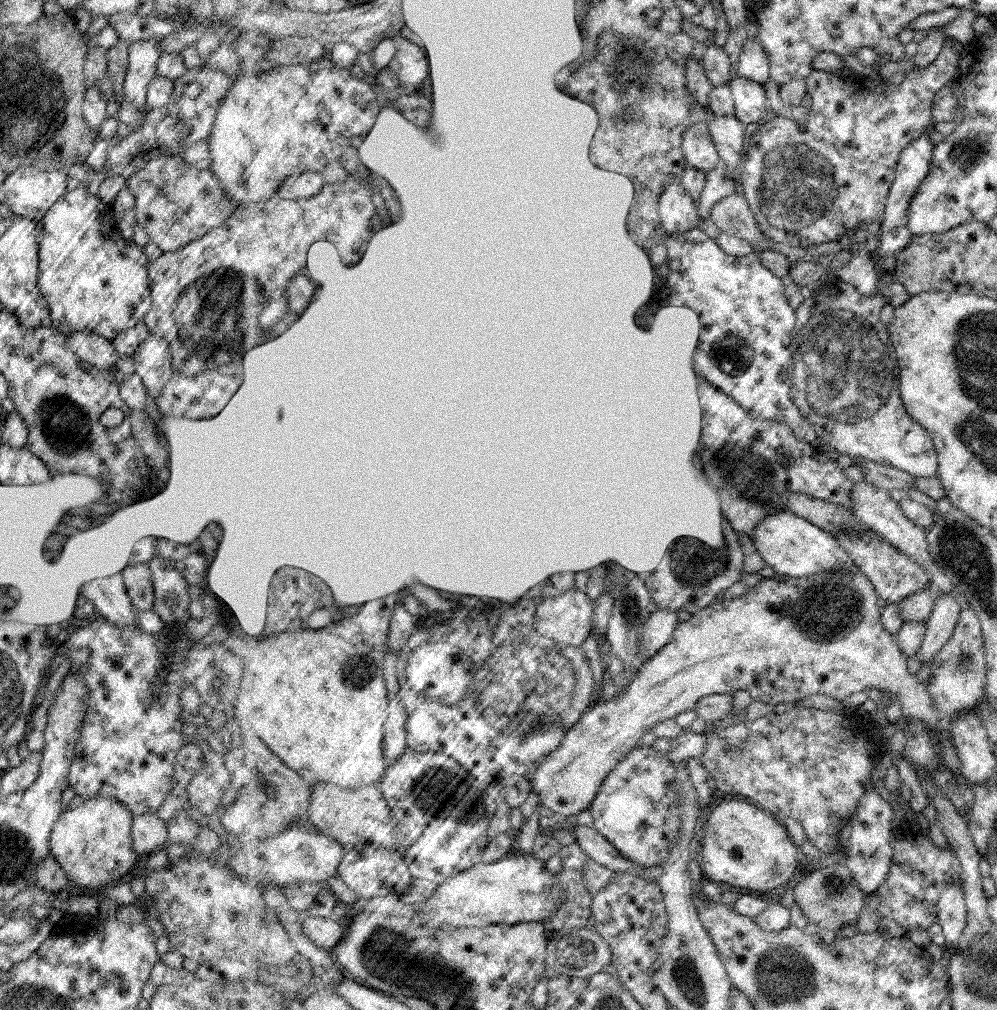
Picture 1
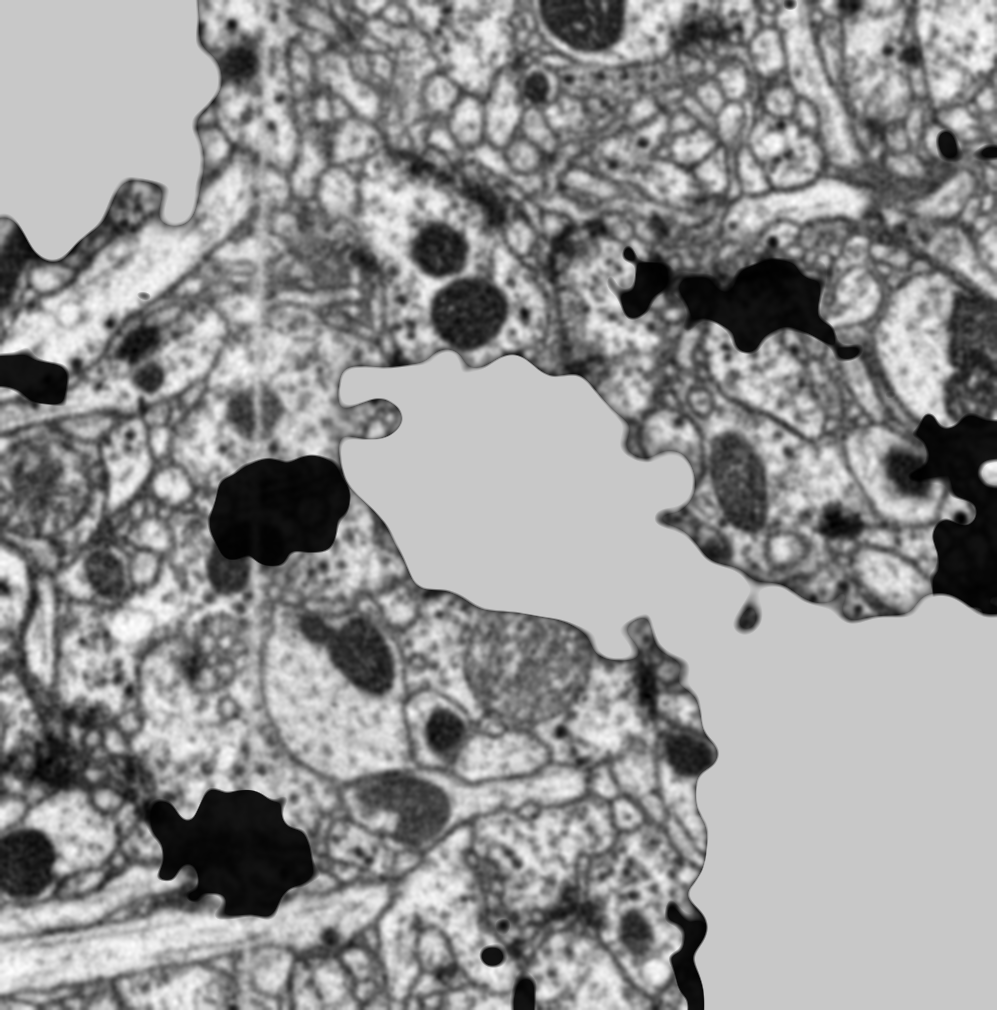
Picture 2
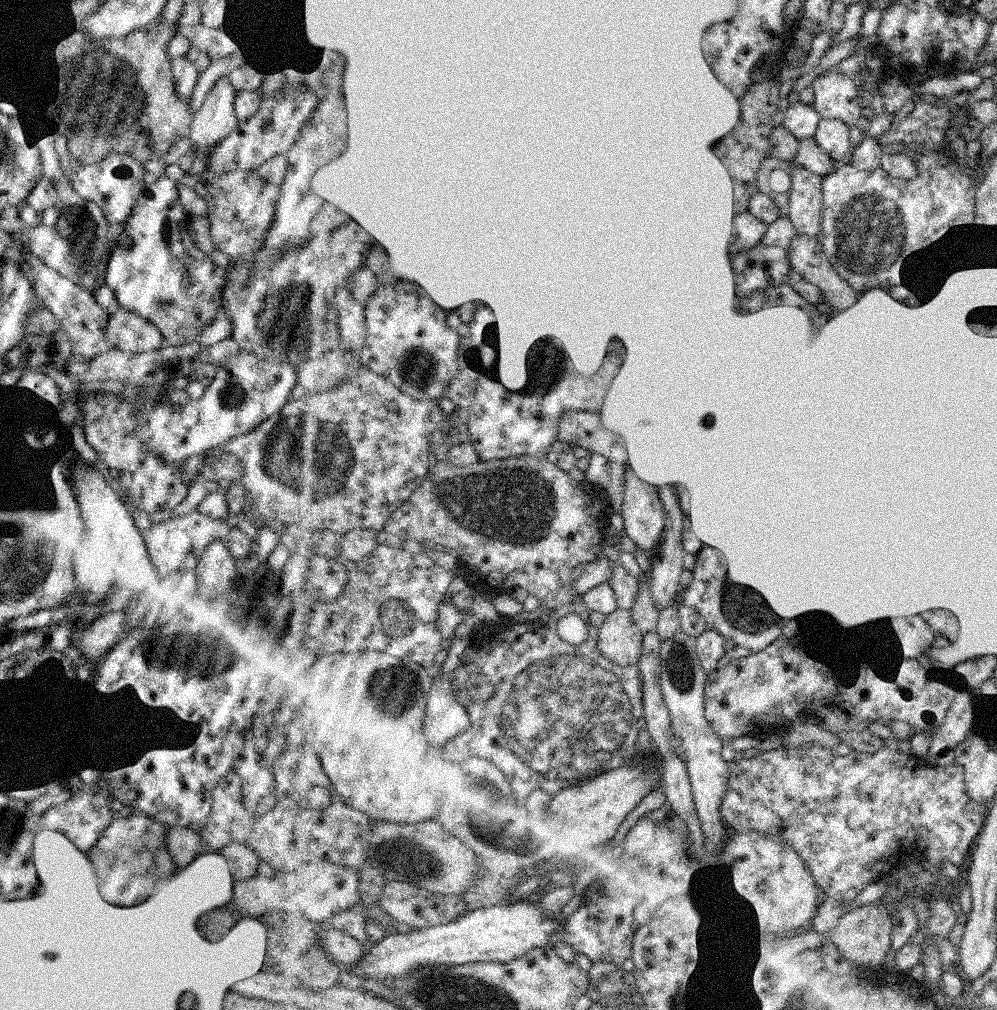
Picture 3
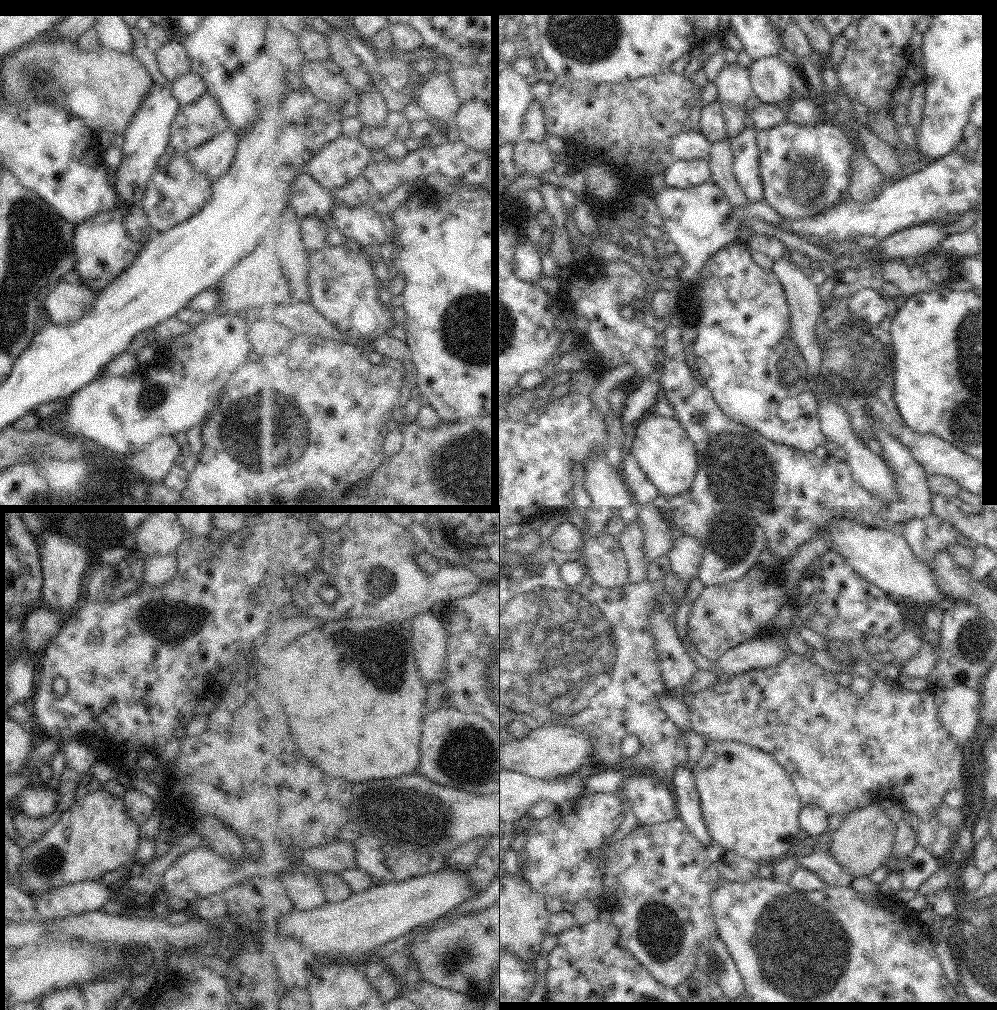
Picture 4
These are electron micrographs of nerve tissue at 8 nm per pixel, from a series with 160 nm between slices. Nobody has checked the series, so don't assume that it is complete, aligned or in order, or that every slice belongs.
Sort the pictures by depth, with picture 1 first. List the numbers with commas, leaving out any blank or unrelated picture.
1, 3, 4, 2

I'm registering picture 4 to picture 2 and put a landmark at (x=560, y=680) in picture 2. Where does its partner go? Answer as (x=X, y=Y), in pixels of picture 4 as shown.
(x=579, y=674)

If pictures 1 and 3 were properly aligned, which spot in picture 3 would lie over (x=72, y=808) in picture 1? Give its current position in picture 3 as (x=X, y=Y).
(x=123, y=815)

